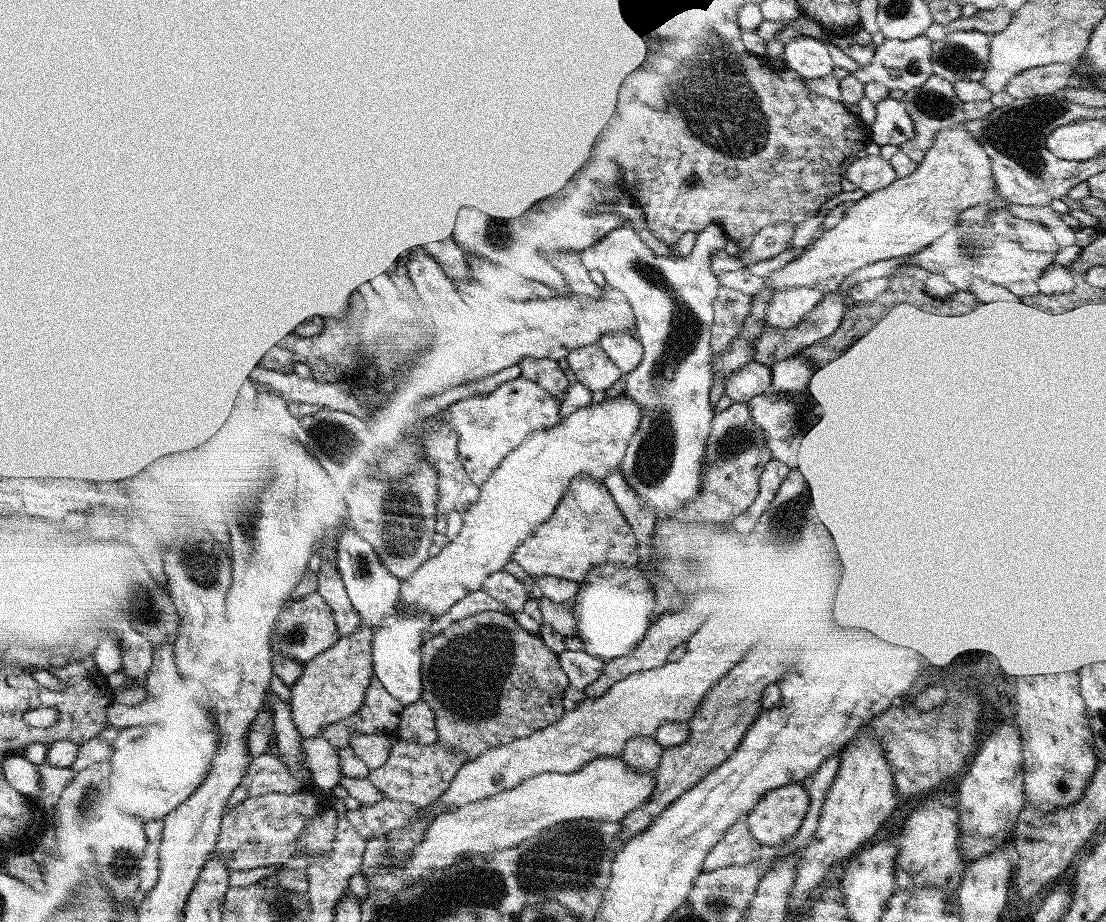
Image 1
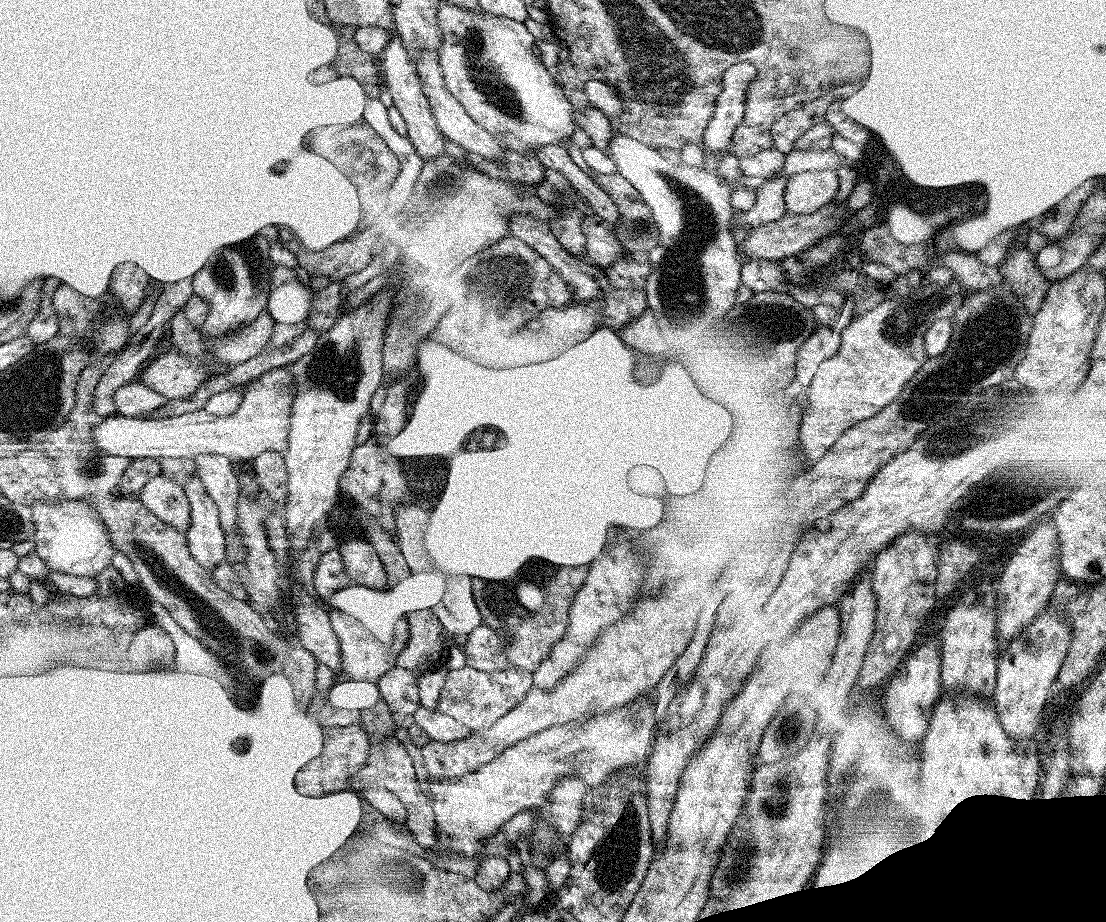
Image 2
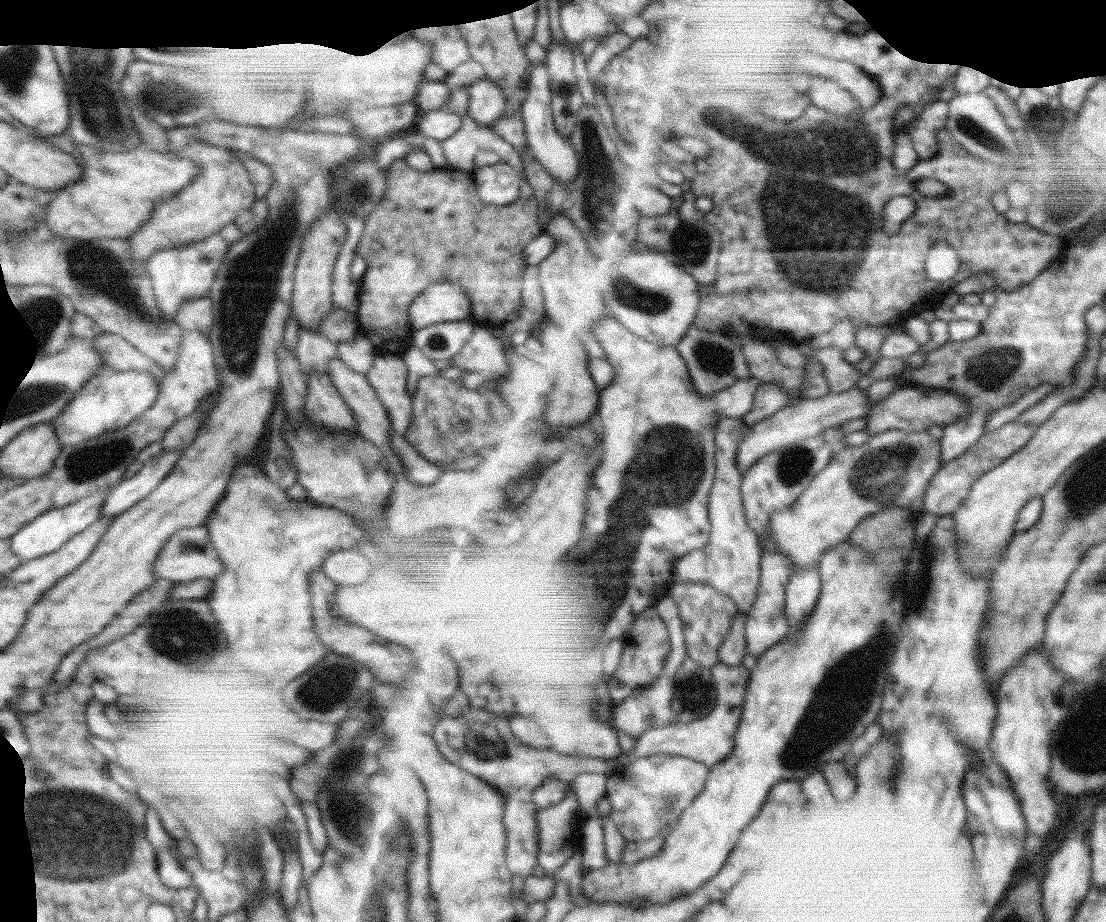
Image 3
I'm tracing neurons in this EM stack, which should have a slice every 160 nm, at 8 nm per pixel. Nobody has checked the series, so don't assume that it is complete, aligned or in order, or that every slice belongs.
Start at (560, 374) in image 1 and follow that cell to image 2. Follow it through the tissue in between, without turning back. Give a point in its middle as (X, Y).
(535, 233)

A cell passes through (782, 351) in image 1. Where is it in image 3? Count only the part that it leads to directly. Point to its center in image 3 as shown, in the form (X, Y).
(804, 418)

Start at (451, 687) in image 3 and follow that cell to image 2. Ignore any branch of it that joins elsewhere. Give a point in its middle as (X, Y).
(270, 469)

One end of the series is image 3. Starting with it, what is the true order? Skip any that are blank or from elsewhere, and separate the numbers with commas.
3, 2, 1

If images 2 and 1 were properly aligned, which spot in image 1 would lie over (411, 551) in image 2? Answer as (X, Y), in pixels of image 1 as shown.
(368, 623)

